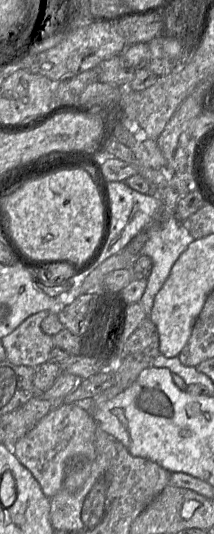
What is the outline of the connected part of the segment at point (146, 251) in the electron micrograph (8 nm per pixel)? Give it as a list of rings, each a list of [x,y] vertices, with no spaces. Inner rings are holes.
[[[174,214],[141,249],[140,255],[148,256],[153,263],[141,298],[141,313],[146,319],[149,318],[155,296],[168,278],[174,263],[193,241],[191,234]]]

